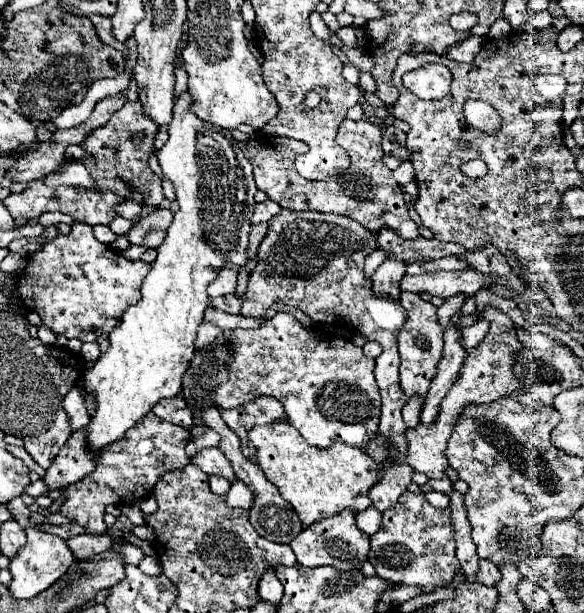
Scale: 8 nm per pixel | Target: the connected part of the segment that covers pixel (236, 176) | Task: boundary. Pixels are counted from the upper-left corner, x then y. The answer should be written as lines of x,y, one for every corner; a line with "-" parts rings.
189,91
181,93
175,97
175,107
173,107
173,119
171,119
171,125
167,127
167,133
169,133
169,139
165,143
165,147
157,153
157,159
159,159
159,165
163,169
163,173
173,181
175,185
175,193
177,193
177,203
179,203
179,211
175,213
173,217
173,223
171,227
167,229
167,237
165,241
157,247
157,259
151,263
151,271
147,275
147,279
143,281
141,285
141,301
139,305
133,305
133,307
127,307
125,313
121,315
119,323
115,325
115,329
109,333
109,349
101,353
101,357
97,359
97,363
93,365
93,369
85,371
85,389
87,391
95,391
95,399
97,399
97,413
95,417
91,417
91,423
87,425
87,441
89,441
89,447
91,449
101,449
105,447
107,443
115,443
117,439
121,439
125,435
127,429
135,427
145,413
149,413
153,409
153,405
159,401
159,399
165,399
165,397
175,397
181,389
181,379
183,379
183,373
187,371
189,367
189,359
193,357
195,353
195,339
197,339
197,327
199,323
203,321
203,313
205,313
205,307
209,305
209,295
207,295
207,287
209,283
217,277
219,269
223,269
225,265
245,265
249,261
247,257
247,245
249,245
249,227
251,227
251,213
253,213
253,207
255,207
255,193
257,193
257,187
255,187
255,179
253,179
253,167
251,163
245,159
243,151
237,147
231,131
225,131
225,129
219,129
217,125
211,125
211,123
205,123
201,121
193,111
191,111
191,105
193,105
193,97
189,95

